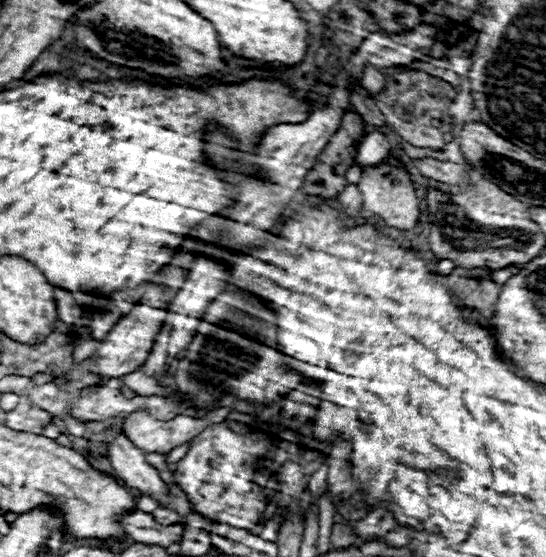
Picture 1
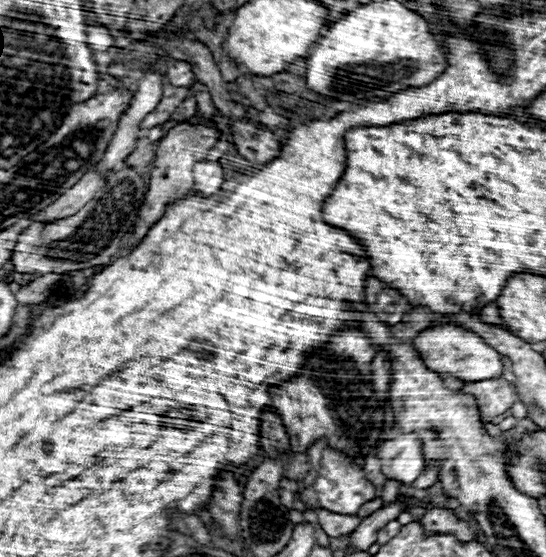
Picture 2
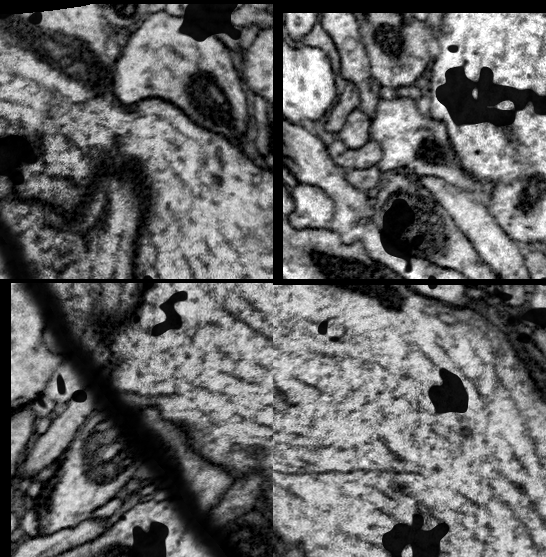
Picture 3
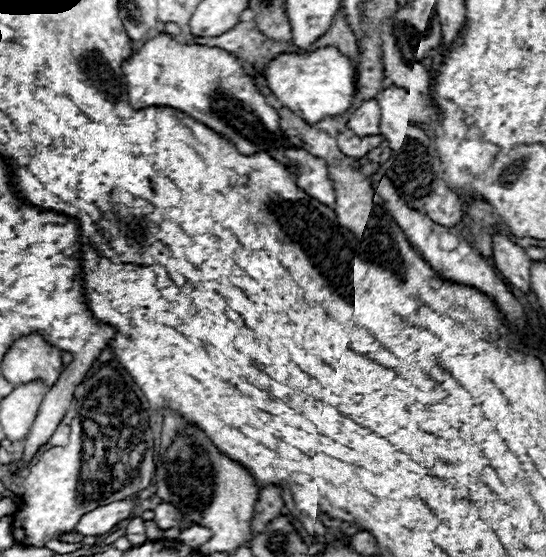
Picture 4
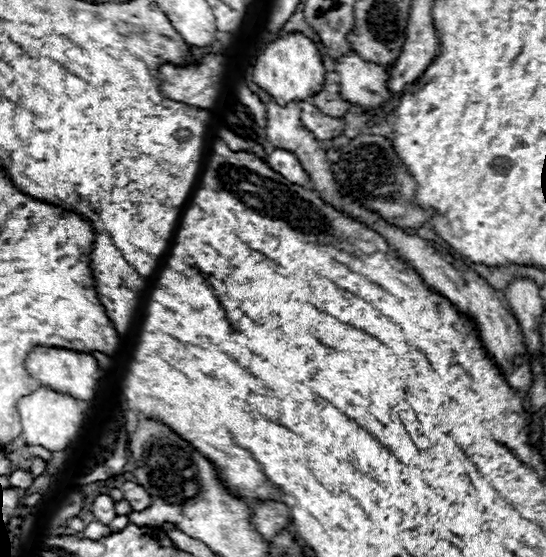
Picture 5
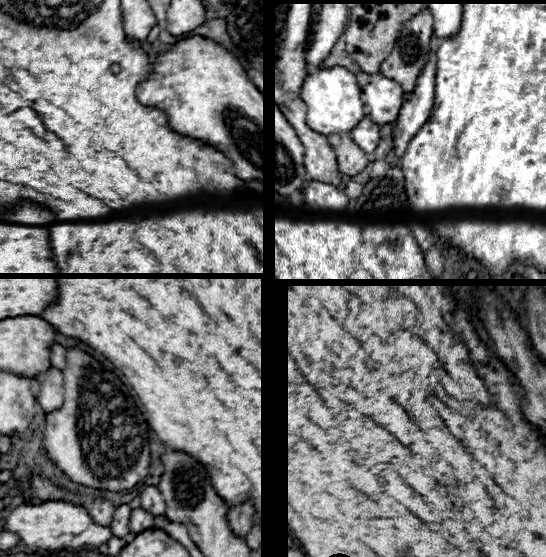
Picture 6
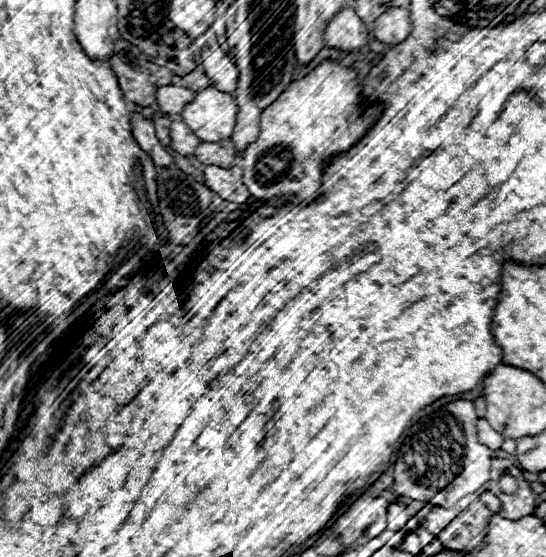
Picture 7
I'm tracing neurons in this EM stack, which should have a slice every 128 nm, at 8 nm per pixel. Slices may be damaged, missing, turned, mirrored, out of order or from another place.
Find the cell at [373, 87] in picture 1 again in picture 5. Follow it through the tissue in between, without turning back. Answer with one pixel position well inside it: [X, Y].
[329, 103]

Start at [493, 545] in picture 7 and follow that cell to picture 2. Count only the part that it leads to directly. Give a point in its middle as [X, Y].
[400, 456]

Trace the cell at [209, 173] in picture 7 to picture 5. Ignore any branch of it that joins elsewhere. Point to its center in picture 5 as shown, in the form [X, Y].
[286, 163]

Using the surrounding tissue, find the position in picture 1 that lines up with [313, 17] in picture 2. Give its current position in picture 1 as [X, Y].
[223, 10]

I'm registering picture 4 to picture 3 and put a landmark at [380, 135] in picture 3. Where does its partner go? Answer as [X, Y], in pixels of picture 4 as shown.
[392, 123]

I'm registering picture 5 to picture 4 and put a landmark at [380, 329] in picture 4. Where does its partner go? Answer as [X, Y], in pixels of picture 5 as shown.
[369, 315]

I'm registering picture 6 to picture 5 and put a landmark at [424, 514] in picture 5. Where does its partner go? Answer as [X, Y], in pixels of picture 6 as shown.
[448, 507]

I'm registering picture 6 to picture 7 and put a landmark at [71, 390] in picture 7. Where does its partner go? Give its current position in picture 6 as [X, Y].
[476, 404]

